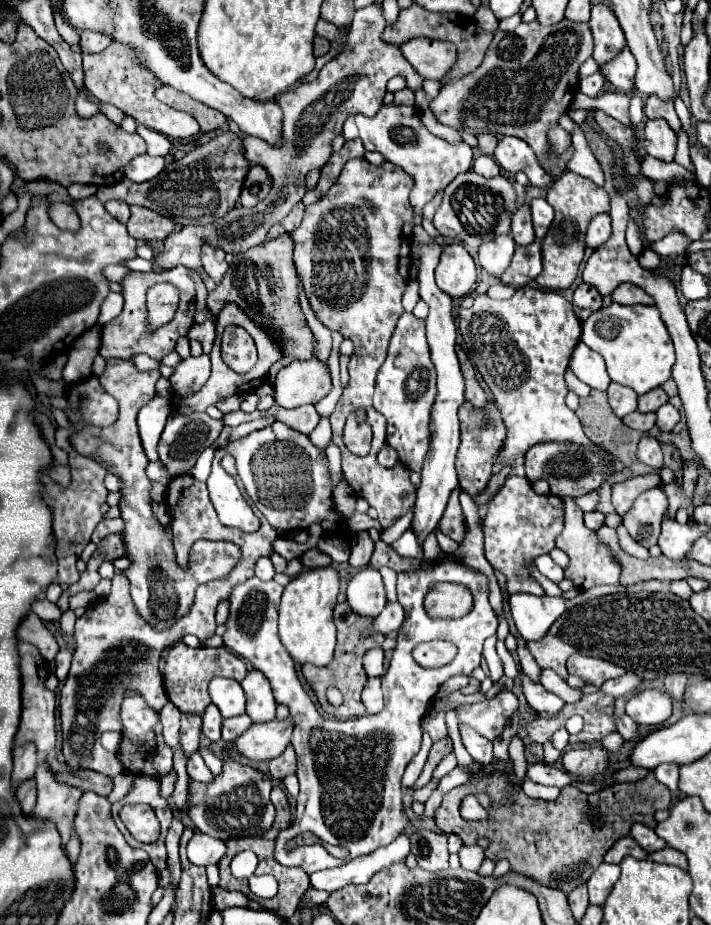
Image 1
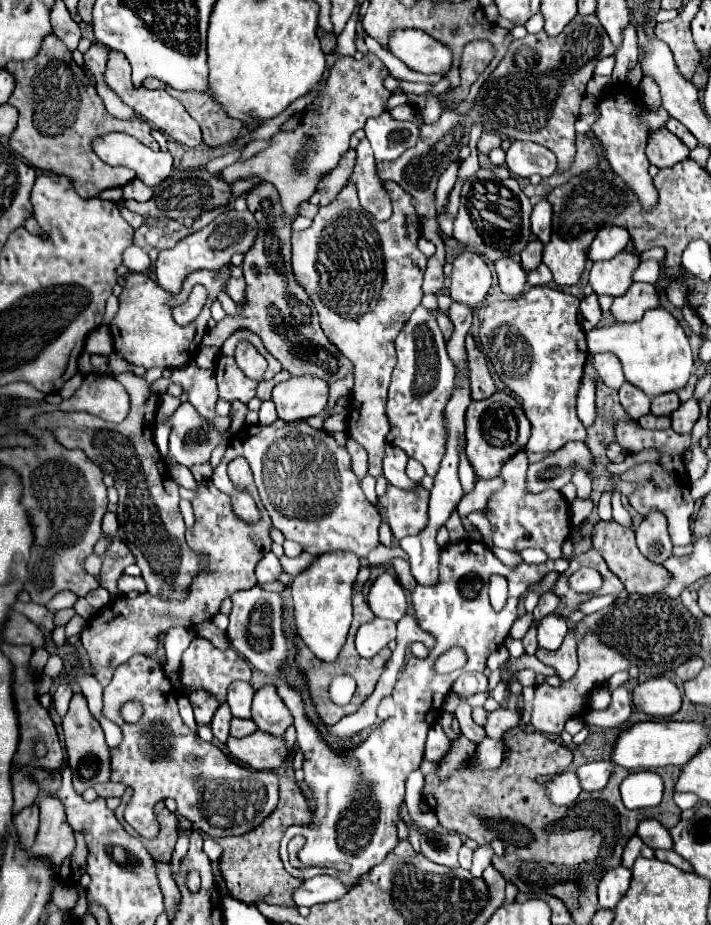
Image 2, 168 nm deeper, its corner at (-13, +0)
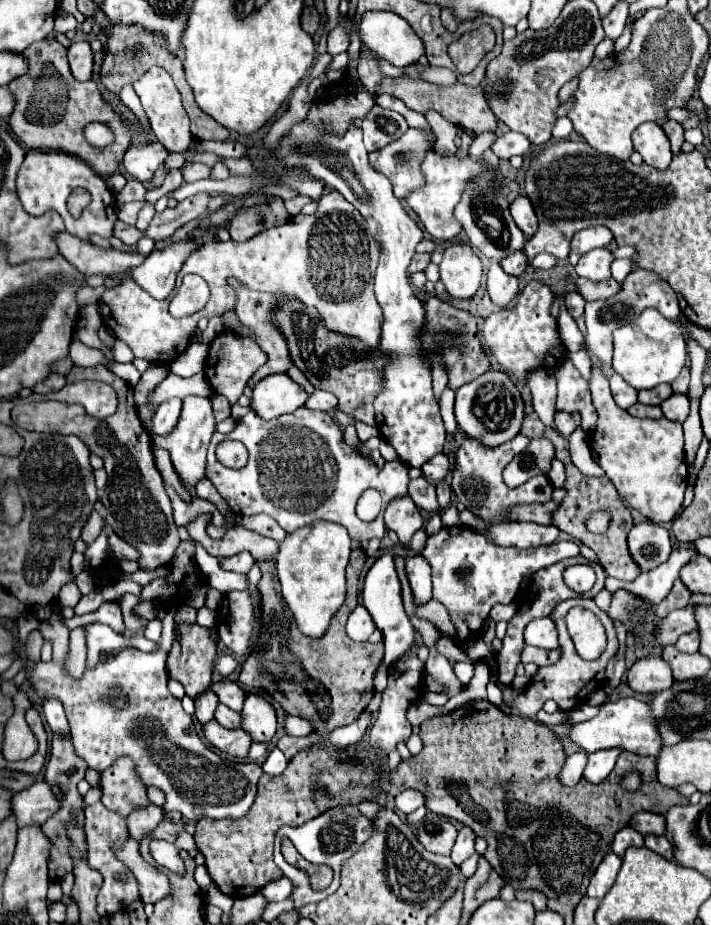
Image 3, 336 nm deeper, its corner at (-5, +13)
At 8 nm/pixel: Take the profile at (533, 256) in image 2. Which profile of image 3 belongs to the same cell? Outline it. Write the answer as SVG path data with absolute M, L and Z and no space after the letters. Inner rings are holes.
M515 251L515 253L511 253L509 257L501 259L501 267L503 267L509 275L519 277L519 275L527 269L527 255L525 255L525 251Z

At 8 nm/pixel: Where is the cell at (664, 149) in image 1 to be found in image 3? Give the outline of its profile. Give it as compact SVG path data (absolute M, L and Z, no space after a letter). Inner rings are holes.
M643 123L633 131L633 147L647 165L665 169L671 163L671 149L665 131L657 123Z

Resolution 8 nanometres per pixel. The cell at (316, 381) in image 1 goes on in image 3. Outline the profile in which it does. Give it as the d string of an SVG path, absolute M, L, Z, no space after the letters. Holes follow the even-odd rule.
M275 373L261 379L253 389L251 409L263 419L275 419L303 407L309 393L287 373Z

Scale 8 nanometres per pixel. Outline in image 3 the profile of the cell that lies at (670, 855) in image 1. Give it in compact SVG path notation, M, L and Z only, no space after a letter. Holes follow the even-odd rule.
M645 835L645 847L651 849L651 851L655 851L655 853L659 853L665 859L673 859L673 847L667 841L665 835L661 835L661 837L657 837L657 835Z

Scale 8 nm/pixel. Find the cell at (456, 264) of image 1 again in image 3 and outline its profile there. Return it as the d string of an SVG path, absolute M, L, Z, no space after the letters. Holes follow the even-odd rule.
M467 243L447 247L439 269L447 293L455 299L471 299L481 285L481 259Z

